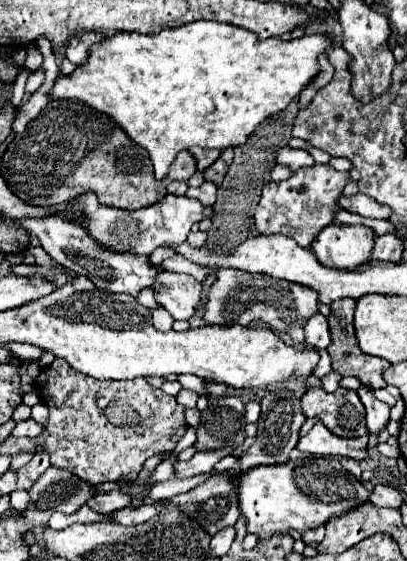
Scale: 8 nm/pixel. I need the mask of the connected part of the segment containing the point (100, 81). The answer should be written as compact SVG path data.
M196 20L192 24L184 24L184 26L178 26L178 28L168 28L168 30L162 30L160 34L150 34L150 36L142 36L138 32L118 32L118 34L106 38L102 44L92 46L90 58L84 66L78 66L70 76L60 76L54 82L52 98L76 98L80 102L88 102L88 106L92 106L94 110L100 110L100 112L108 114L110 118L114 118L134 142L138 142L142 148L148 150L148 154L152 156L156 178L162 180L168 174L168 168L170 168L170 164L174 162L174 158L180 150L188 150L192 146L224 150L224 148L234 148L234 146L244 144L258 124L262 124L266 118L282 112L310 84L310 80L320 72L318 56L322 52L326 52L330 48L330 44L332 44L330 34L310 34L310 36L292 38L292 40L282 40L282 38L260 40L254 32L248 32L244 28L236 28L234 24L212 22L212 20Z

